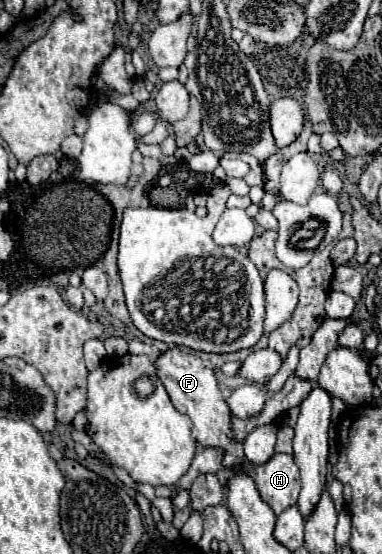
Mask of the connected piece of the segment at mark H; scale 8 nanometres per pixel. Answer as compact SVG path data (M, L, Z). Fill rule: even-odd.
M274 453L266 463L254 467L254 481L262 499L280 515L286 507L296 505L302 483L300 469L292 455Z

